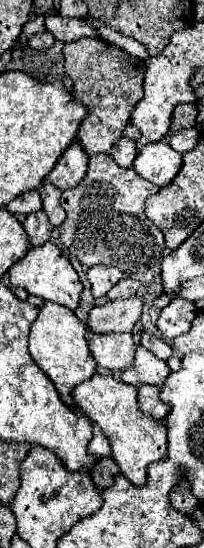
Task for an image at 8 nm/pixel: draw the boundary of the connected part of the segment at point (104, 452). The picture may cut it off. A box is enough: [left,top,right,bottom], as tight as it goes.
[88,426,110,458]

